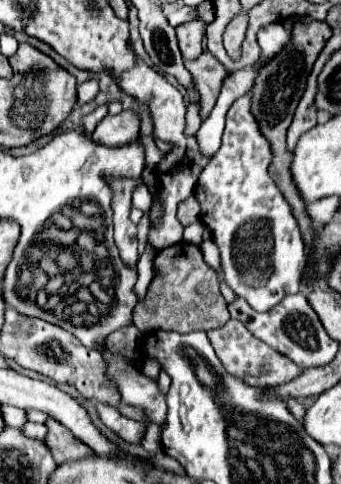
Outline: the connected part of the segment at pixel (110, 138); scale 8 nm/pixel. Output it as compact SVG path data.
M123 110L117 116L107 114L95 128L93 140L105 146L123 146L139 136L141 120L133 110Z

